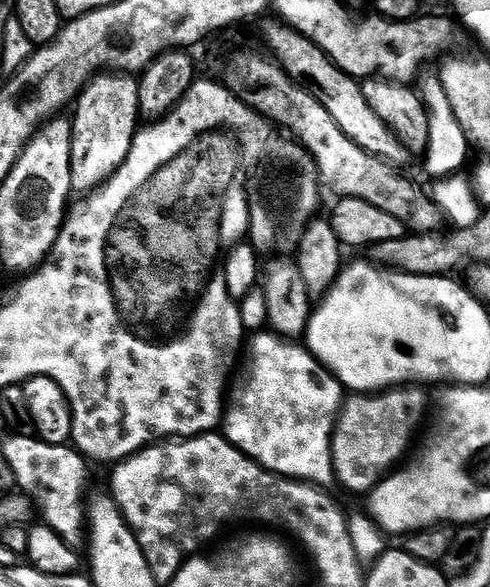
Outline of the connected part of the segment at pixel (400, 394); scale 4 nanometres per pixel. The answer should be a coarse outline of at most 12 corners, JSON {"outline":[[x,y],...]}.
{"outline":[[421,388],[353,394],[333,430],[336,483],[372,493],[406,459]]}

